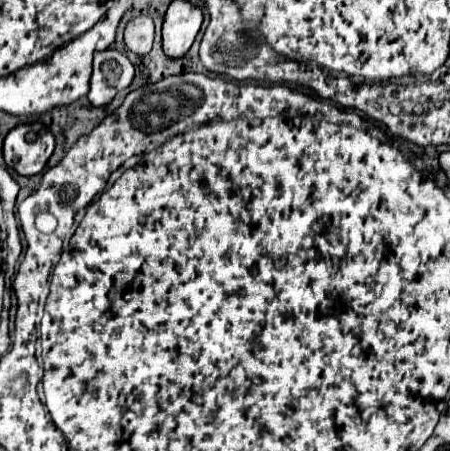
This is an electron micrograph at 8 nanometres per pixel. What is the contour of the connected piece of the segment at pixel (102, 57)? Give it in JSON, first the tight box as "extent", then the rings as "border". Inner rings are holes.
{"extent":[88,50,134,106],"border":[[[102,50],[94,54],[94,72],[90,78],[88,100],[94,106],[106,106],[116,92],[126,88],[134,78],[134,64],[118,50]]]}

